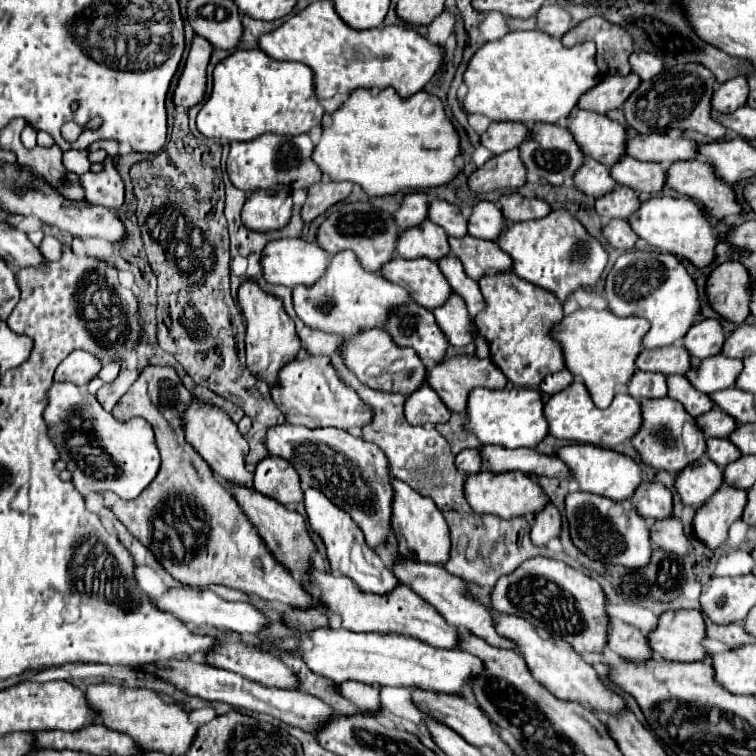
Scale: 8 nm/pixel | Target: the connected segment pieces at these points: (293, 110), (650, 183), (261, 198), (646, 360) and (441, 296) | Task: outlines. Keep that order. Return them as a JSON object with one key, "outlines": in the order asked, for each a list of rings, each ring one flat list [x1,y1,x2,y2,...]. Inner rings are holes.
{"outlines":[[[260,48,254,50,236,50,234,54,220,60,214,68,214,88,210,98,204,102,202,110,198,112,196,126,208,138,228,138,232,140,254,140,260,134,304,134,312,126,322,122,324,108,318,104,312,86,312,72,306,64,300,62,278,62,264,54]],[[622,156,612,168,612,178,620,186,630,186,632,190,654,194,664,188,666,166,656,162,640,162,632,156]],[[254,190,248,194,242,206,242,222,250,230,268,232,288,224,292,214,290,192,266,192]],[[682,342,670,344,666,348,642,350,636,358,636,368,660,374,684,374,686,368,690,368,690,354]],[[396,256,390,262,386,262,380,272,386,280,402,286,416,304,428,310,438,308,438,304,446,302,452,294,450,284,446,282,444,274,440,272,434,260,406,260]]]}

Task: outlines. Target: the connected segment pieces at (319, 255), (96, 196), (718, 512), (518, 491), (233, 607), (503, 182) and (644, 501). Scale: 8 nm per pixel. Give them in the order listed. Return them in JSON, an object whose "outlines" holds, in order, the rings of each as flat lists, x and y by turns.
{"outlines":[[[284,238,284,240,272,240,264,246,260,266,262,266,262,276,268,284,282,284,282,286,294,288,298,284,304,284,304,286,314,284,326,270,328,260,330,258,322,248,318,248,318,244,304,242,300,238]],[[108,158,108,166,104,166,100,172,80,174,80,186,90,204,116,210,124,202,124,182,112,164,112,158]],[[722,484,718,492,714,492,696,510,692,522,694,534,712,550,722,546,730,524,742,516,744,504,746,504,746,490]],[[480,470,476,474,468,474,464,482,464,494,470,504,470,508,476,514,494,514,500,518,512,518,512,516,524,516,524,514,534,514,542,504,546,504,546,496,542,494,540,486,530,480,522,472,486,472]],[[168,588,162,596,152,598,152,604,158,610,176,616,186,626,198,626,198,628,200,626,214,626,214,628,220,628,220,630,234,630,234,632,240,632,240,634,258,632,260,628,268,626,268,618,258,608,254,608,252,604,246,604,246,602,226,602,226,600,218,598,214,592,210,592,210,590]],[[516,150,492,156,484,166,476,168,468,176,468,188,472,192,490,192,496,188,518,190,524,182,526,182,526,168]],[[642,482,630,502,644,520,662,520,672,514,672,492,658,482]]]}

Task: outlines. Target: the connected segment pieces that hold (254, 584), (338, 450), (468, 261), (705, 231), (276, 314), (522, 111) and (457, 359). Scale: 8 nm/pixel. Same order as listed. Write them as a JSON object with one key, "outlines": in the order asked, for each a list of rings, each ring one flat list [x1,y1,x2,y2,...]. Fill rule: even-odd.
{"outlines":[[[152,364,142,368,138,380,116,402,112,414,118,420,142,416,152,424,162,456,162,486,148,486,134,500,122,500,112,492,104,492,106,506,182,584,224,584,246,594,258,594,264,600,272,600,288,608,320,606,320,602,310,596,272,556,230,492,212,476,202,456,186,444,180,428,180,412,190,400,192,394,182,386,172,368]],[[280,424,266,430,264,446,268,454,288,460,300,474,302,484,320,490,328,496,338,508,350,514,350,518,360,526,366,536,366,542,374,548,380,546,386,536,390,536,390,472,384,452,362,440,360,436,350,434,340,428,306,428,294,424]],[[462,236,462,238,448,238,450,252,458,256,464,264,464,270,470,278,478,280,488,270,510,270,512,260,510,256,492,240,474,238,474,236]],[[654,196,628,218,630,228,638,234,638,238,646,240,650,246,660,252,670,252,674,256,682,256,694,266,708,266,714,260,714,246,718,242,714,226,704,218,700,206,690,198,670,198,670,196]],[[244,284,238,292,238,302,242,304,246,318,246,368,266,384,276,386,280,382,280,368,292,362,302,348,302,342,294,330,294,320,286,316,282,302,276,296,262,292,258,284]],[[508,32,500,40,482,44,470,58,464,84,468,86,462,98,466,114,484,114,490,120,522,122,560,122,576,106,578,98,598,84,600,74,594,64,596,46,592,42,564,48,560,40,544,32]],[[462,354,462,356,450,356,450,358,444,358,442,362,438,362,434,368,426,370,426,384,442,398,442,402,454,410,454,412,462,412,464,406,466,406,466,396,472,388,476,386,482,386,482,388,504,388,508,384,506,376,502,374,502,370,490,360,480,360,476,356,468,356,468,354]]]}

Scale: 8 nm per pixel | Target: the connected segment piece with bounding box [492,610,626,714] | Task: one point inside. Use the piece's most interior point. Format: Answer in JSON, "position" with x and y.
{"position":[553,663]}

